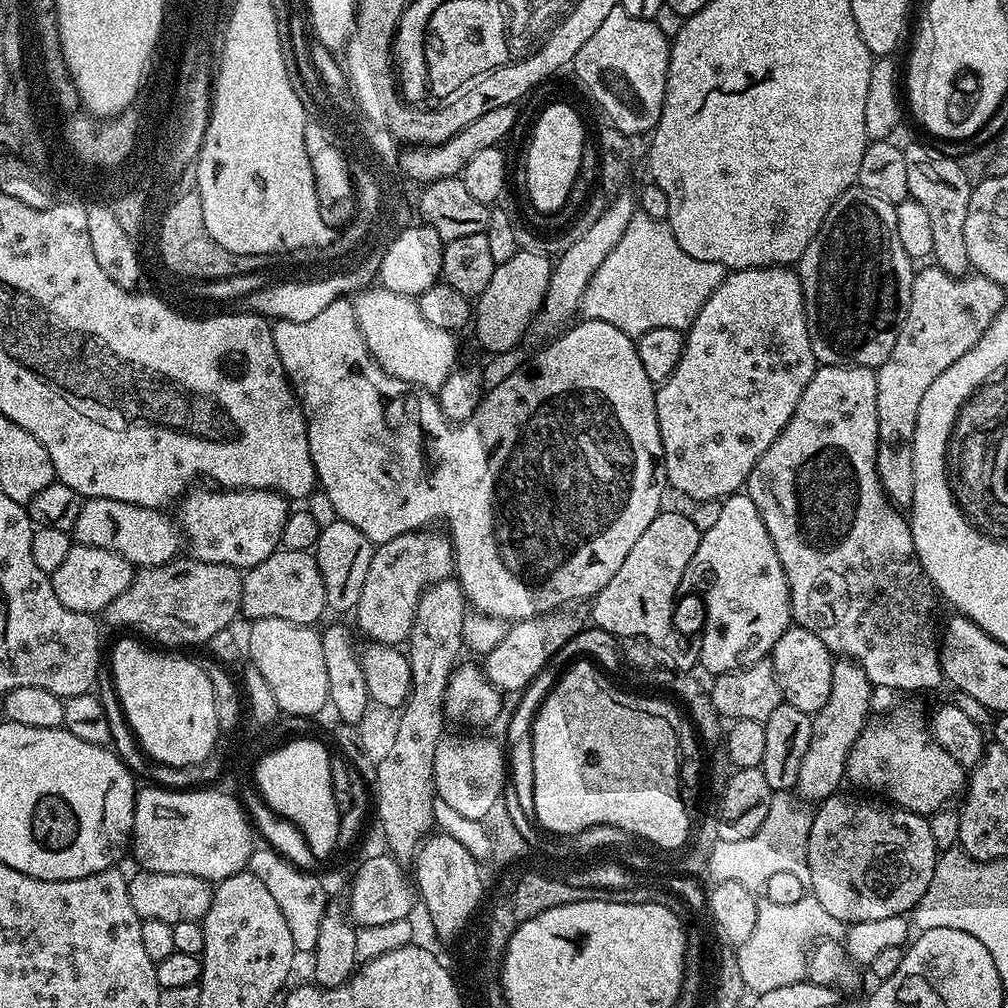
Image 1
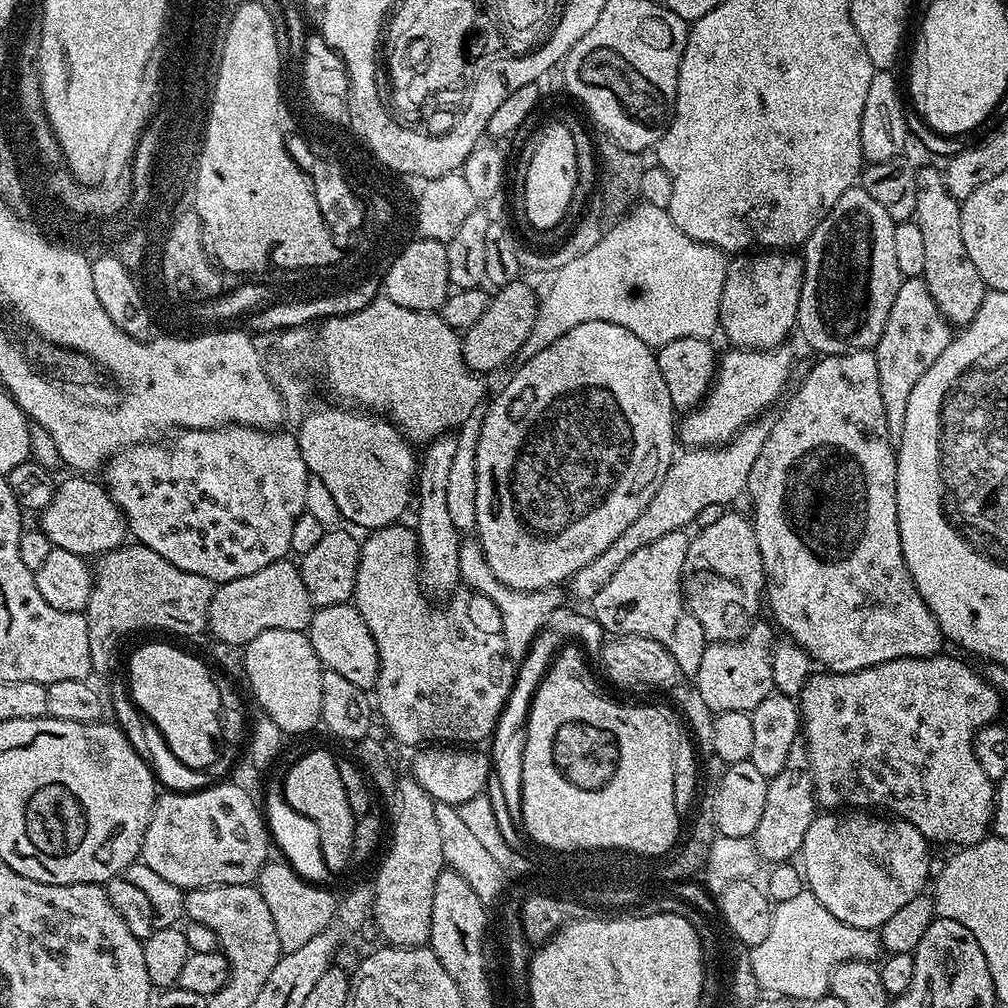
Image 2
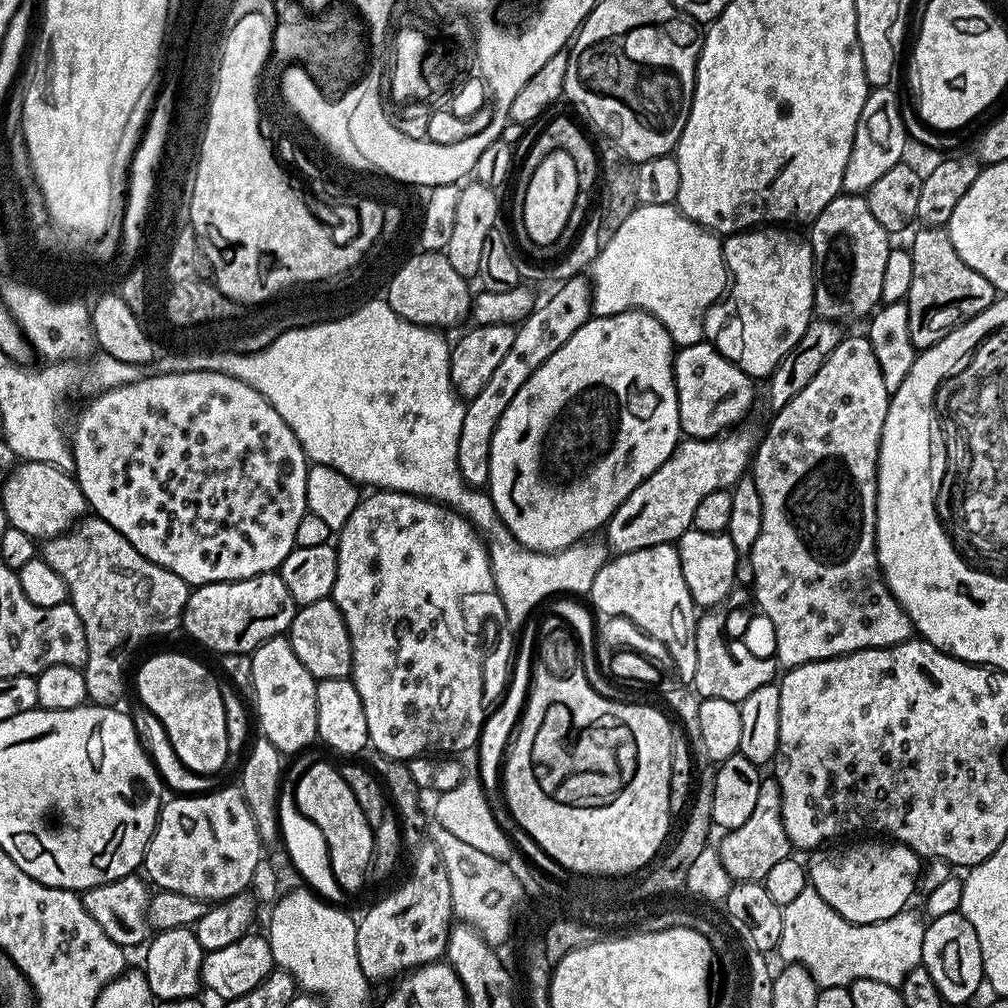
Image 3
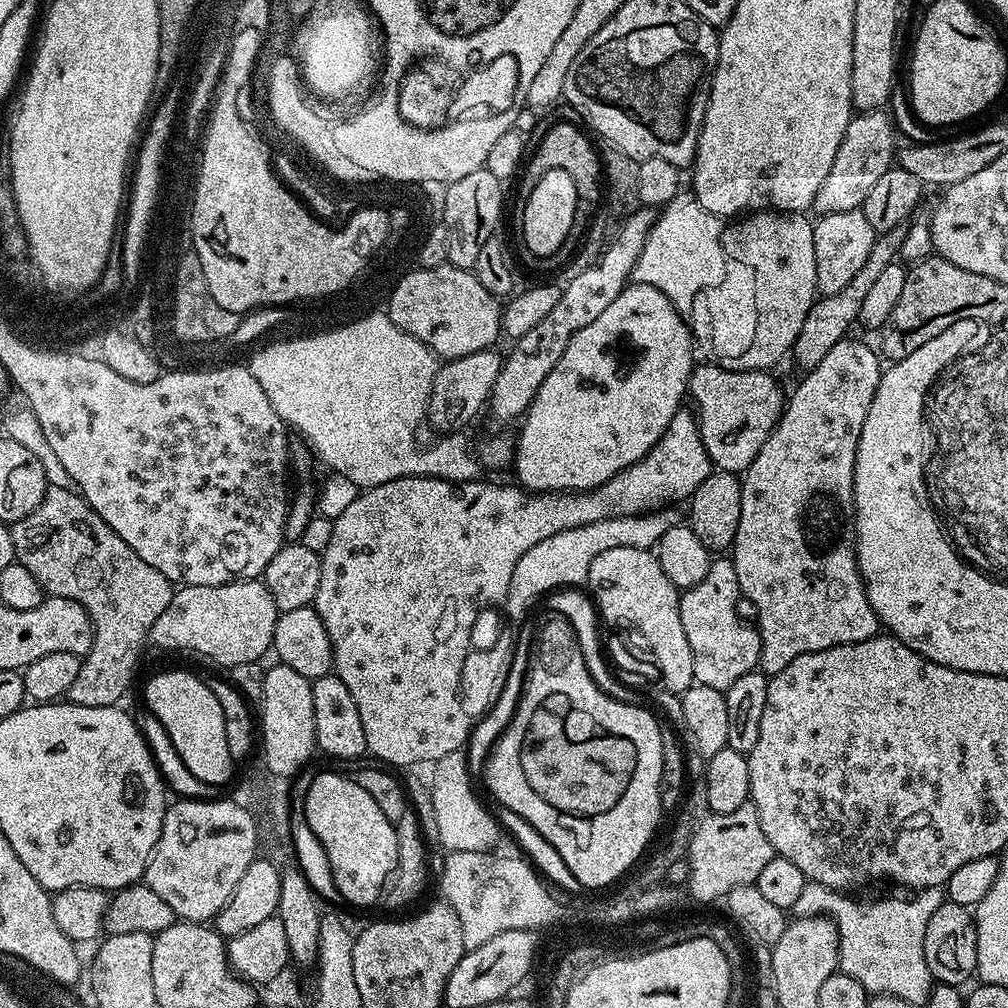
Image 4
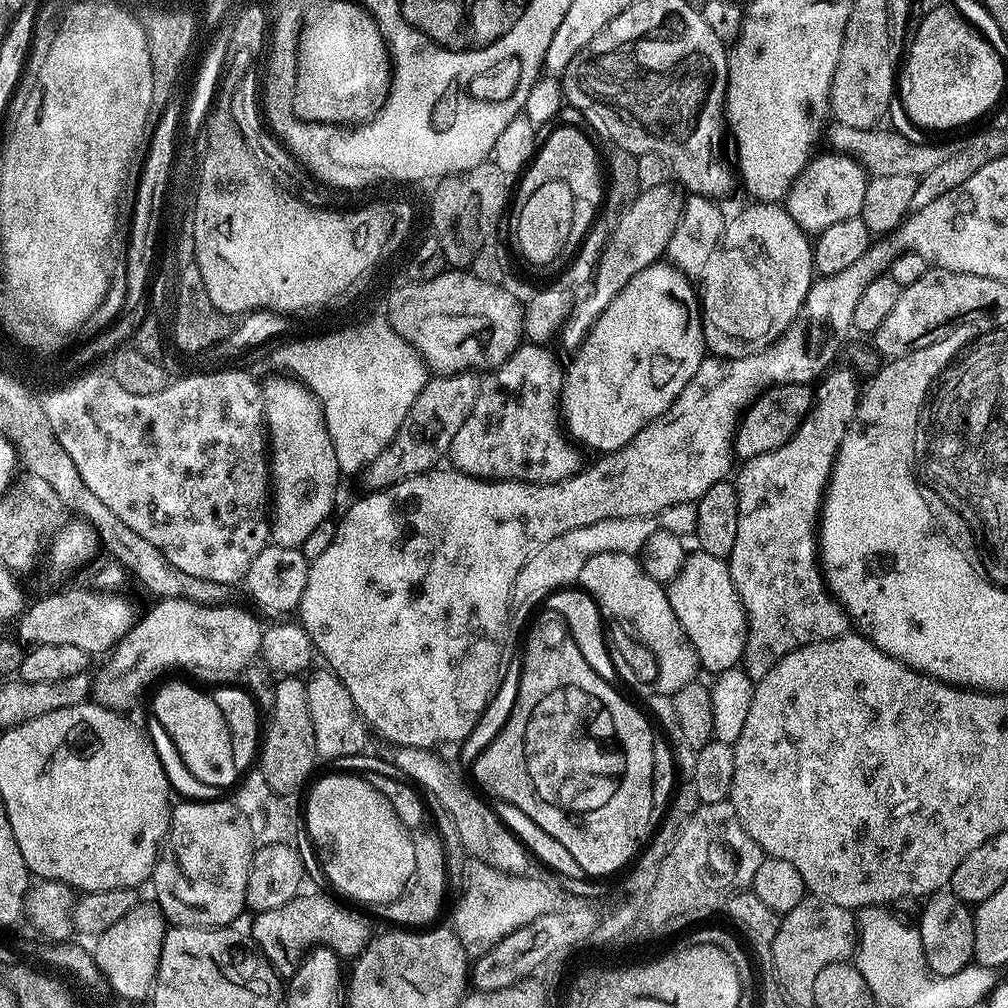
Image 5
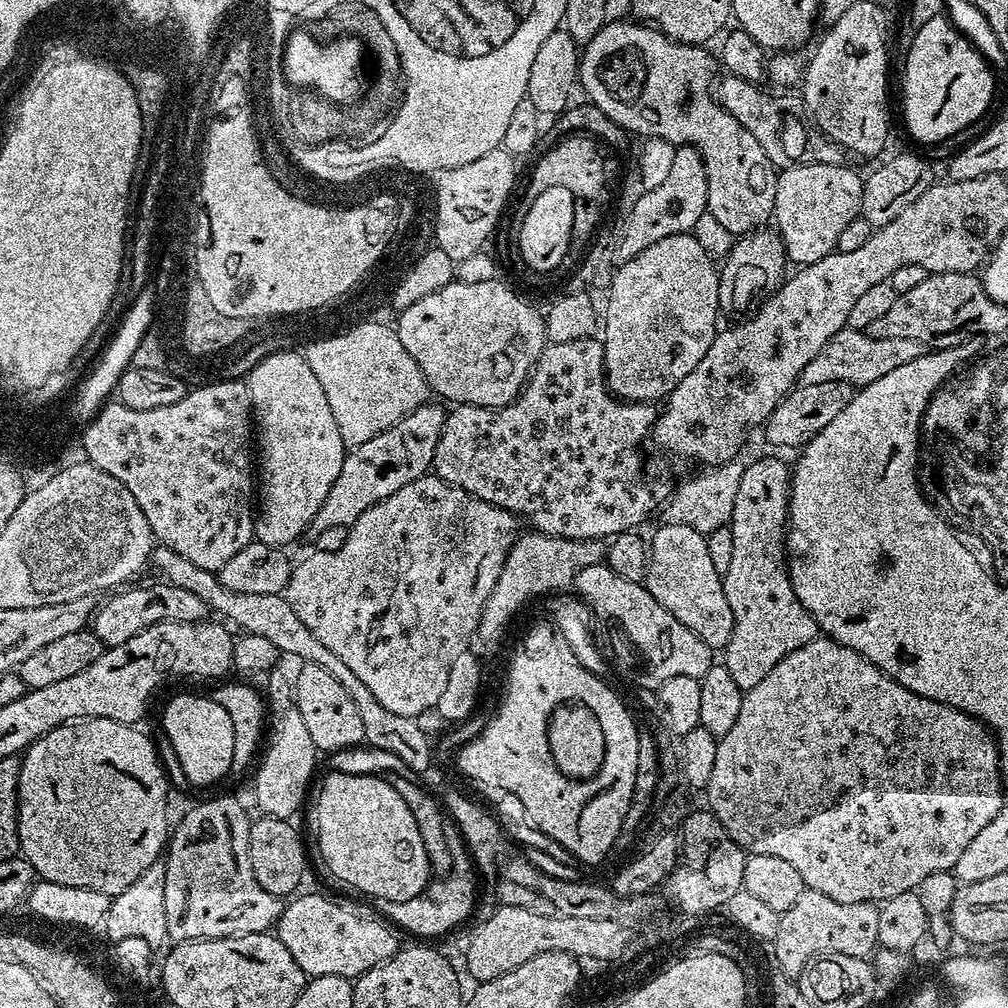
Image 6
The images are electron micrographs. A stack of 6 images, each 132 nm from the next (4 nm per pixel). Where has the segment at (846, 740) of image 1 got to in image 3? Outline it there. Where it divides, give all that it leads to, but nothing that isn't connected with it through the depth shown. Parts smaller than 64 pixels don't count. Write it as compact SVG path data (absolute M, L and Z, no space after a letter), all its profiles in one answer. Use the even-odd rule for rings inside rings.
M764 778L760 781L758 799L754 805L754 814L742 822L742 826L729 828L718 843L722 866L732 877L733 881L758 880L763 881L766 874L778 862L789 859L793 846L788 840L786 826L782 826L782 798L780 788L775 779Z

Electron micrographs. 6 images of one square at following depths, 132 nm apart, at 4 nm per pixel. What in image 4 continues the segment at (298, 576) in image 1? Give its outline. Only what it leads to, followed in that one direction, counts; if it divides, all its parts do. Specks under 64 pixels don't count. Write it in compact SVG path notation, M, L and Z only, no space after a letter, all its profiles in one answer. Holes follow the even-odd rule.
M263 579L235 580L233 584L222 586L190 586L177 587L172 593L170 606L158 614L158 622L150 630L151 643L160 648L169 648L172 652L197 652L216 664L225 664L225 669L232 669L242 662L257 662L260 655L271 649L274 638L274 626L278 609L270 590L264 585Z

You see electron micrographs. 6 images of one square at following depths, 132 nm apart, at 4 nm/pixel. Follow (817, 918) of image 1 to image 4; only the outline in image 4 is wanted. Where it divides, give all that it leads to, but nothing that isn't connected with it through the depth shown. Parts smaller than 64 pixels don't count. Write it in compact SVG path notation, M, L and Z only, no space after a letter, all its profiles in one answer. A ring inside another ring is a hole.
M808 882L804 885L794 912L796 916L827 914L836 921L836 926L840 929L839 971L850 974L850 978L862 982L862 986L869 994L902 998L914 1006L927 1005L934 977L924 953L926 925L929 924L930 917L934 915L934 910L938 910L941 901L934 898L933 900L912 900L909 904L899 904L896 900L880 900L877 904L859 904L848 896L851 895Z

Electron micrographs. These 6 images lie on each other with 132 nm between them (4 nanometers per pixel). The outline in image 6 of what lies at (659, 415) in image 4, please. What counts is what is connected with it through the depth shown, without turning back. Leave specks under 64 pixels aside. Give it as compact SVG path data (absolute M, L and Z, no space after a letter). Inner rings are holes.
M679 232L646 246L646 250L642 250L634 258L623 261L619 265L621 268L617 270L616 277L613 278L612 285L608 288L608 305L605 306L604 312L602 308L602 332L604 328L602 343L604 346L604 374L608 378L608 387L621 400L631 400L633 402L663 401L670 391L669 386L675 385L677 380L686 378L686 374L690 374L690 370L694 370L694 366L698 366L698 362L702 362L702 354L706 354L706 350L710 350L710 342L714 342L718 331L716 315L720 312L720 304L722 308L722 276L717 265L716 268L712 265L711 259L713 260L713 257L708 249L702 246L702 242L696 240L695 235Z

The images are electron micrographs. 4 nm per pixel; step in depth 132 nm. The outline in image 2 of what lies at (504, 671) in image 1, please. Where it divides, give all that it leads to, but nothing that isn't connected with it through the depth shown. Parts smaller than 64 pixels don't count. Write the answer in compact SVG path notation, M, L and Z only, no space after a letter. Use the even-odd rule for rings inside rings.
M765 414L756 420L751 420L733 440L729 440L723 446L681 451L666 470L646 510L642 510L642 514L638 514L638 518L630 522L630 526L626 526L626 530L618 534L618 538L607 550L598 554L598 558L594 558L594 562L586 562L582 570L575 572L570 581L573 594L584 602L590 602L596 597L598 590L602 590L602 586L606 586L606 582L614 578L614 574L622 567L622 562L630 558L630 554L635 554L636 551L642 550L642 546L662 538L662 534L682 532L689 526L695 525L698 514L706 506L719 504L728 506L731 505L731 500L743 497L748 486L750 469L754 467L762 446L766 446L766 438L770 438L772 422L773 417Z

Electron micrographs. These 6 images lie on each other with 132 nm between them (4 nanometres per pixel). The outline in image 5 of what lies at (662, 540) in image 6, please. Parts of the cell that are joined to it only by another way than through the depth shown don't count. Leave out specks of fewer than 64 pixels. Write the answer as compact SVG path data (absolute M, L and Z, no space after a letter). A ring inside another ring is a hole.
M699 550L689 551L685 555L684 565L666 586L666 591L670 607L678 617L678 622L682 622L682 630L686 630L686 638L690 638L690 646L694 646L700 667L705 673L730 670L743 661L746 617L727 559Z

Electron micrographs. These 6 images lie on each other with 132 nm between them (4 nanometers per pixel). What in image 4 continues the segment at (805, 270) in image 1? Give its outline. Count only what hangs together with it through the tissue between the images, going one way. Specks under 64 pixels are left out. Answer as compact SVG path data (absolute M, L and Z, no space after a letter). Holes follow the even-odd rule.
M863 210L829 212L821 215L813 223L814 262L816 263L816 291L821 297L836 295L844 286L849 285L854 274L866 264L866 258L874 246L878 234L866 222Z

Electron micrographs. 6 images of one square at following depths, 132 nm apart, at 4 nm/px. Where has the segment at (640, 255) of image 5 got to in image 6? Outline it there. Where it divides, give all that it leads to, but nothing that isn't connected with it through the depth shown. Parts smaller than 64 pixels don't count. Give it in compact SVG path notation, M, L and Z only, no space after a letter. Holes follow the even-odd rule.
M679 145L662 186L654 186L654 190L649 192L644 191L642 198L634 202L634 210L623 221L624 233L618 236L618 243L614 248L615 255L620 255L619 259L626 261L662 238L668 238L679 232L691 233L698 218L702 218L702 214L706 211L708 211L708 175L704 159L700 157L700 151L695 146Z

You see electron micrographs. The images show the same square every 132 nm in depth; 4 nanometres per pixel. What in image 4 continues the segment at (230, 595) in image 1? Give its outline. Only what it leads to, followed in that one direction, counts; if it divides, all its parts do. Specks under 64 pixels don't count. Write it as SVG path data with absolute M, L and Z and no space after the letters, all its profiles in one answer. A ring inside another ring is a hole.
M49 487L40 505L21 520L15 521L11 529L19 564L26 566L26 570L38 578L48 596L77 600L86 610L94 629L92 645L81 659L78 678L74 678L70 686L67 703L95 708L119 705L132 684L132 675L136 672L144 640L146 644L154 622L158 622L158 614L170 606L174 591L172 581L154 570L150 562L142 562L142 558L138 558L138 554L134 554L134 550L130 550L130 546L126 546L126 542L122 542L122 538L118 538L110 526L106 526L103 518L84 501L79 491L72 488Z

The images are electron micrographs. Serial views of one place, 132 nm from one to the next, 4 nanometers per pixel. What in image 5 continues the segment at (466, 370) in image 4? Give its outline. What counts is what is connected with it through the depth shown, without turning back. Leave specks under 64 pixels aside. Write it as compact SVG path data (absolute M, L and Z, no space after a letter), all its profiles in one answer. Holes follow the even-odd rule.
M459 372L454 376L433 375L429 378L418 398L414 398L414 406L410 406L393 440L363 467L365 489L389 488L408 476L431 472L437 467L442 458L447 457L448 448L454 442L454 434L458 434L462 422L466 422L466 414L474 410L479 393L480 380L471 372Z

